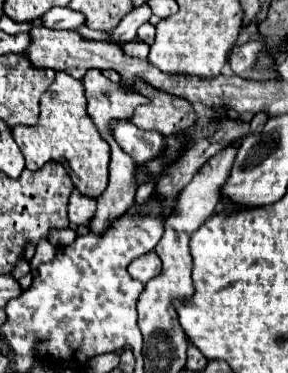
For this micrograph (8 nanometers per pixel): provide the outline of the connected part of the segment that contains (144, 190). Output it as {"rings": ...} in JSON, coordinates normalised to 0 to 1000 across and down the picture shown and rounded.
{"rings":[[[510,485],[503,496],[483,496],[483,501],[476,501],[476,523],[469,523],[469,544],[476,544],[476,550],[503,544],[503,534],[517,534],[517,528],[531,523],[538,491],[545,491],[545,485]]]}

